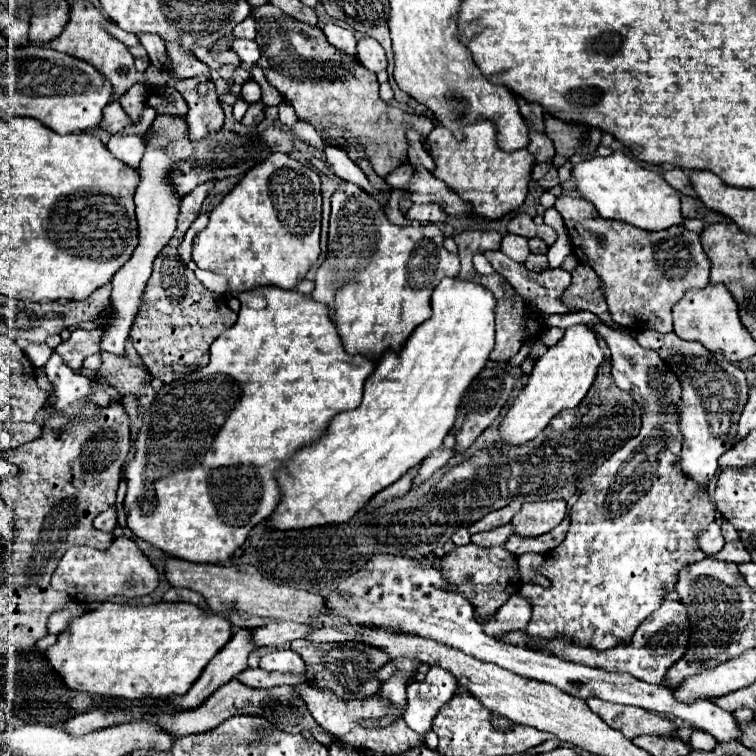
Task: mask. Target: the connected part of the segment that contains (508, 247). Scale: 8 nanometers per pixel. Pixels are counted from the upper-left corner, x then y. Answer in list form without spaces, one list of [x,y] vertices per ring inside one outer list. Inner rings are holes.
[[[506,234],[502,240],[502,248],[500,248],[506,256],[510,256],[516,262],[524,262],[530,254],[528,248],[528,240],[524,236],[516,236],[516,234]]]

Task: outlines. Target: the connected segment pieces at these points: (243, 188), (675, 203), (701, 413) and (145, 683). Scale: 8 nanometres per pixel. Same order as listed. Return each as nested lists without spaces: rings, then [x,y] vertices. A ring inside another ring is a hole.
[[[276,152],[256,168],[248,170],[238,186],[234,186],[234,190],[212,210],[208,226],[194,238],[192,260],[198,268],[224,276],[228,280],[230,294],[246,292],[256,286],[294,290],[320,256],[320,214],[320,176],[302,162]]]
[[[612,152],[610,156],[596,156],[592,160],[578,162],[572,168],[572,180],[576,192],[594,204],[602,218],[622,220],[644,230],[662,230],[674,224],[682,224],[680,196],[666,184],[666,180],[622,152]]]
[[[644,330],[636,336],[642,348],[656,350],[682,382],[682,406],[680,406],[680,430],[682,430],[682,456],[680,470],[694,480],[702,490],[716,476],[718,458],[730,450],[736,438],[736,420],[748,402],[748,382],[744,372],[728,360],[716,358],[700,342],[688,342],[674,332],[660,334],[656,330]],[[716,444],[716,446],[714,446]],[[726,446],[726,448],[724,448]]]
[[[104,602],[96,610],[74,618],[58,642],[46,650],[52,668],[74,690],[126,700],[166,698],[186,694],[206,664],[232,638],[232,622],[188,602],[160,602],[148,606]]]

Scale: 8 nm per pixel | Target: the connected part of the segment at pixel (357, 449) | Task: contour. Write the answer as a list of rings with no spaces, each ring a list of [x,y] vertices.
[[[478,272],[472,278],[444,278],[432,292],[432,316],[410,334],[398,352],[384,352],[364,384],[362,404],[356,410],[336,414],[320,442],[302,448],[278,470],[276,478],[282,488],[282,500],[270,518],[272,528],[292,530],[348,522],[376,492],[394,484],[408,468],[420,464],[440,446],[456,422],[464,392],[482,372],[494,348],[496,298],[478,280]]]

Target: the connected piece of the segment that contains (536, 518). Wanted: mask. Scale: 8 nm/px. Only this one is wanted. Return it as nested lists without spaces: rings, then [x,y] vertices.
[[[552,500],[552,502],[534,502],[522,504],[520,512],[512,518],[514,532],[520,536],[540,536],[552,528],[556,528],[566,516],[566,502]]]

